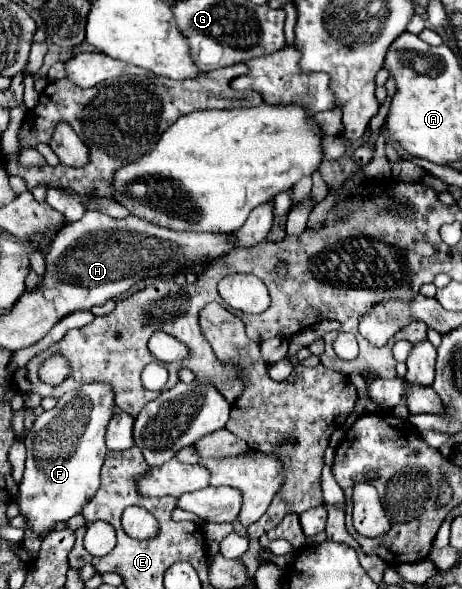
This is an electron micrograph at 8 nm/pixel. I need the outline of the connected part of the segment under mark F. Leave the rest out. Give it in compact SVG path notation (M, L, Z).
M91 382L83 390L67 392L59 398L53 410L45 410L27 432L25 474L19 484L19 514L25 518L25 528L43 538L51 534L55 524L67 522L83 510L83 504L99 490L99 472L105 448L105 428L115 408L111 384Z

